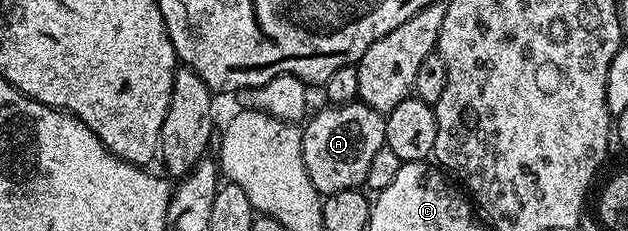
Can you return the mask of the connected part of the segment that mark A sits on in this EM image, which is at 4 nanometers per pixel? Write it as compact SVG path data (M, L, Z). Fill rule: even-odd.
M360 99L346 105L326 104L324 108L310 116L301 129L303 167L307 167L311 183L322 195L361 189L372 157L385 146L386 114L367 107Z

